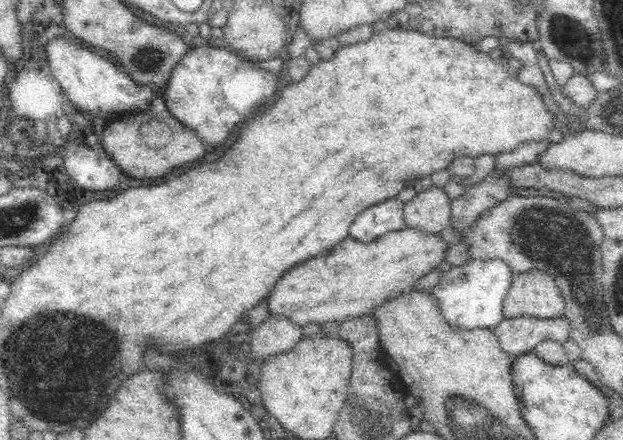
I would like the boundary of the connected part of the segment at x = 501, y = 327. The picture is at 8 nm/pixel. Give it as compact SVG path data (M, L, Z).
M522 314L504 316L492 329L503 351L514 357L533 350L542 339L563 343L569 337L570 323L562 315L542 319Z

